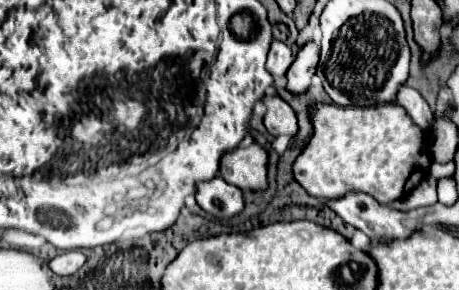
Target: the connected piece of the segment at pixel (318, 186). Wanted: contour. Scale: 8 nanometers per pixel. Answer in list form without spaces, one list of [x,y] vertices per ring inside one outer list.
[[[314,104],[310,108],[312,136],[292,164],[294,180],[316,198],[334,200],[350,190],[370,194],[380,204],[408,196],[428,174],[430,158],[422,130],[398,104],[336,106]]]

